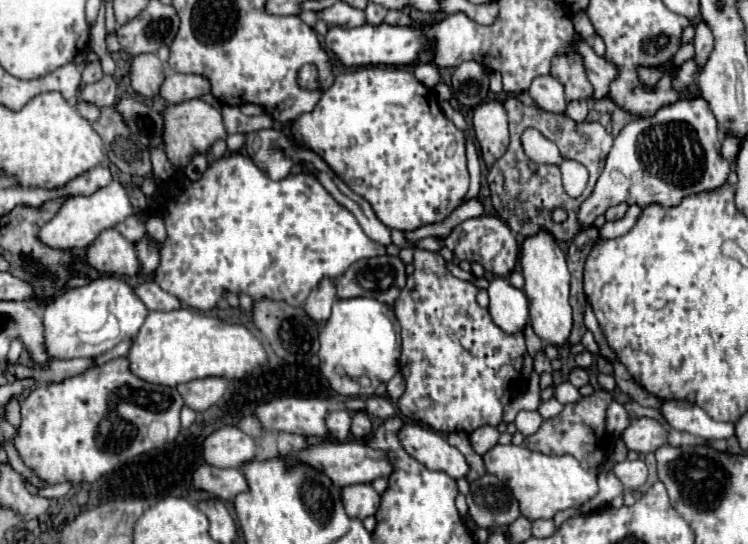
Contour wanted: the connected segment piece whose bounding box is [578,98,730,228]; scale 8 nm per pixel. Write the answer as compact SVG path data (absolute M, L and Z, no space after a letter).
M680 100L672 106L660 108L656 116L632 120L620 130L592 196L584 200L580 208L578 220L582 228L588 228L594 218L620 202L638 206L660 204L670 208L680 204L686 196L724 186L728 174L730 162L720 154L716 118L706 100Z

